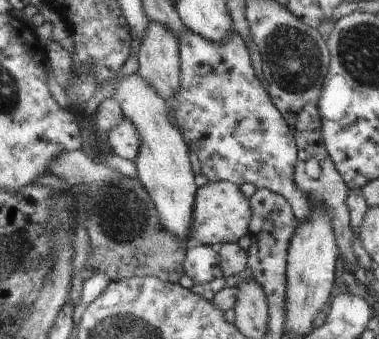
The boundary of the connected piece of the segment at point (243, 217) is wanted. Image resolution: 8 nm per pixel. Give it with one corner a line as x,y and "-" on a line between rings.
229,181
209,182
199,188
194,213
192,213
192,229
190,229
191,246
217,246
240,241
249,235
252,221
251,198
248,199
239,185

